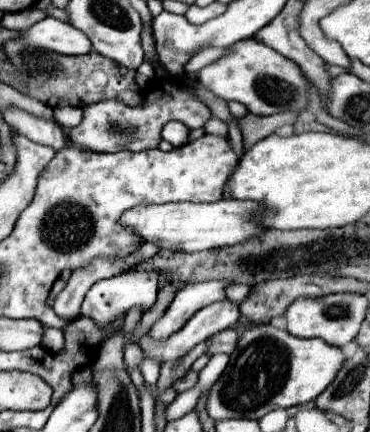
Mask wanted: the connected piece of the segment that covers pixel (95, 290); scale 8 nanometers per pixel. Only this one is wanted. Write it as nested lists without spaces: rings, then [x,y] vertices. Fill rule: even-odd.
[[[133,271],[133,273],[115,275],[115,277],[101,279],[101,281],[93,283],[85,295],[81,315],[89,315],[101,327],[101,331],[105,331],[107,337],[111,337],[113,335],[113,323],[117,319],[121,319],[131,307],[141,305],[143,309],[149,309],[155,303],[155,293],[159,289],[159,283],[157,283],[159,277],[157,275],[159,275],[157,271]]]

